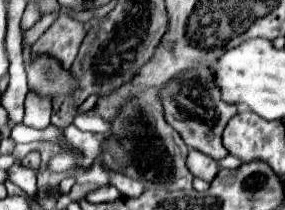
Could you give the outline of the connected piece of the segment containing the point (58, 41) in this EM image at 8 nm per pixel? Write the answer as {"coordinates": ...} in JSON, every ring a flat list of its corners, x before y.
{"coordinates":[[60,16,36,42,34,52,48,52,56,56,64,68,74,62,82,40,86,38,86,28,82,22,72,22,68,16]]}

